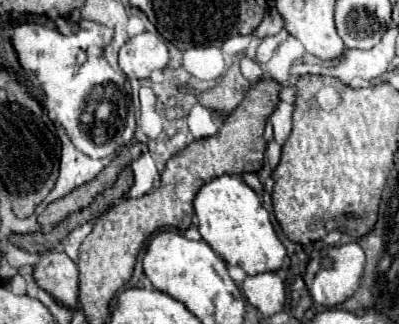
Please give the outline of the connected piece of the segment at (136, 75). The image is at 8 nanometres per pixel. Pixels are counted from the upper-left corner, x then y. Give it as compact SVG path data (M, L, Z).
M149 31L131 37L123 49L119 49L119 67L129 79L147 79L151 71L165 69L167 63L167 45Z

